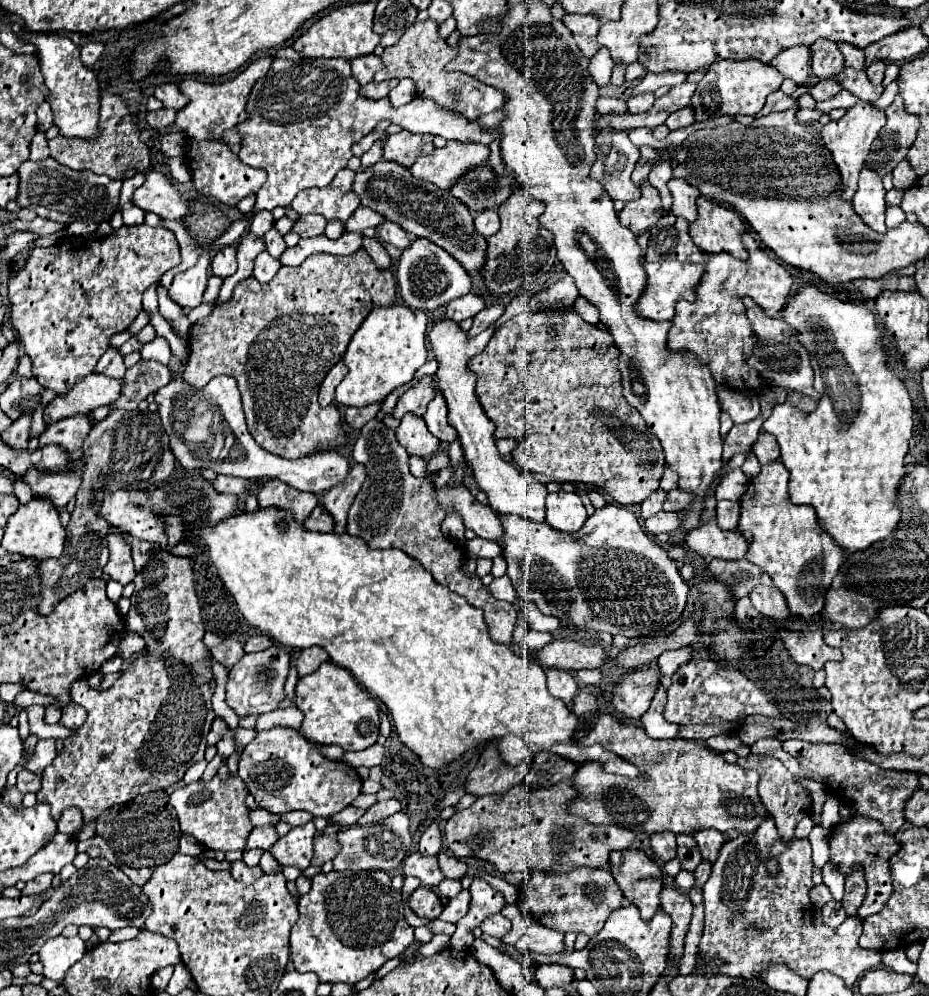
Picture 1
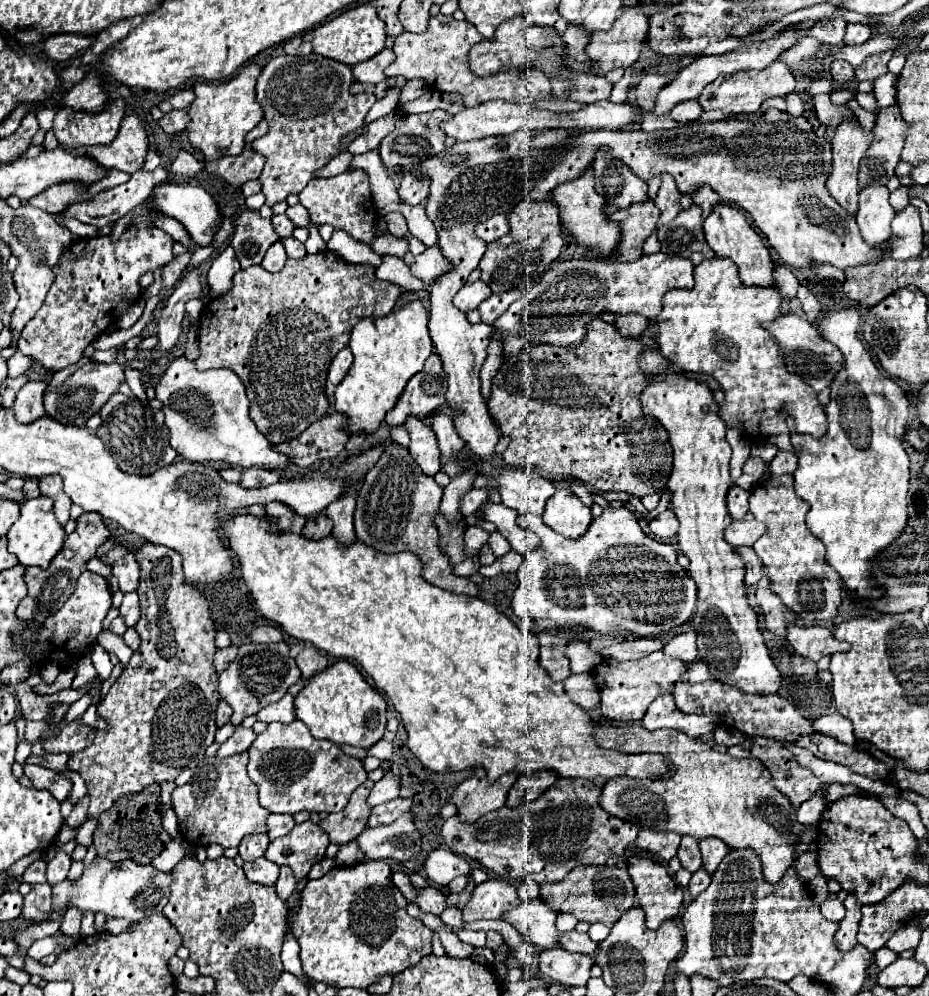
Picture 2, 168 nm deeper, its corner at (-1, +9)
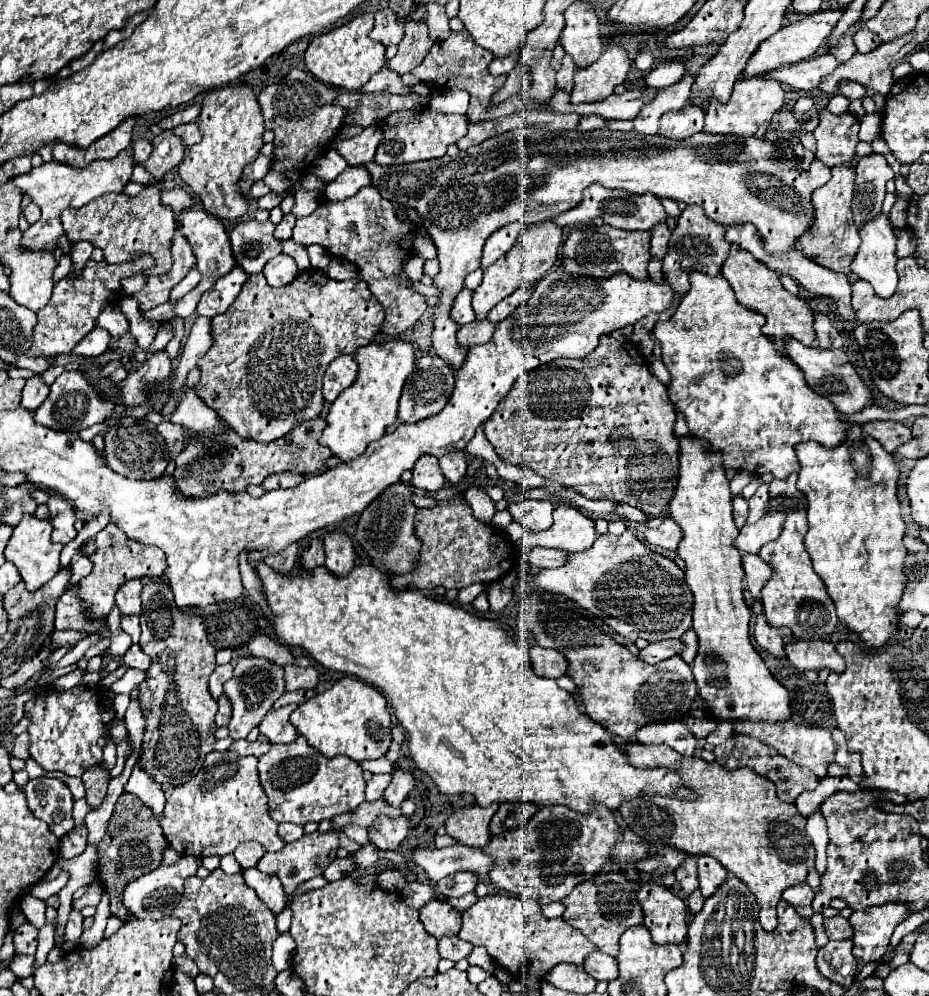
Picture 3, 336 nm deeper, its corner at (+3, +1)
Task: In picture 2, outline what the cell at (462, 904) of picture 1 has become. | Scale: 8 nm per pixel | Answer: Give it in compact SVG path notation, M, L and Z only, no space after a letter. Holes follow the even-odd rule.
M448 907L448 909L444 909L444 913L440 915L440 919L442 919L446 925L450 925L450 927L460 929L460 927L462 927L462 909Z

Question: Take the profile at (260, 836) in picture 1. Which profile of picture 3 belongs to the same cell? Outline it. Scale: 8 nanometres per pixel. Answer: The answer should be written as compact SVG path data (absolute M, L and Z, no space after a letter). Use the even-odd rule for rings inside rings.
M280 823L278 825L278 835L284 839L284 841L296 841L304 835L304 829L300 825L294 825L294 823Z

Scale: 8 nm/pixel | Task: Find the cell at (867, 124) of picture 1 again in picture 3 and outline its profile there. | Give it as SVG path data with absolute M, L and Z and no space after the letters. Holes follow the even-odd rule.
M850 165L834 167L832 179L824 187L812 193L812 207L814 207L812 227L798 237L798 247L808 259L818 261L818 265L832 269L836 273L844 273L846 277L852 273L850 271L852 259L846 259L846 257L854 257L860 247L858 227L854 225L852 209L850 209L852 193L854 193L854 169Z

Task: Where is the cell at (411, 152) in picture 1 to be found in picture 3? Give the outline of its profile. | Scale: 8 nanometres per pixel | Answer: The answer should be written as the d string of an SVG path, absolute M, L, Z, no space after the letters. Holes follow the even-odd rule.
M422 105L418 109L392 113L382 121L380 127L384 131L384 139L376 149L374 161L378 165L402 165L402 163L444 157L448 145L454 145L458 139L462 139L468 133L468 119L464 115L448 115Z

